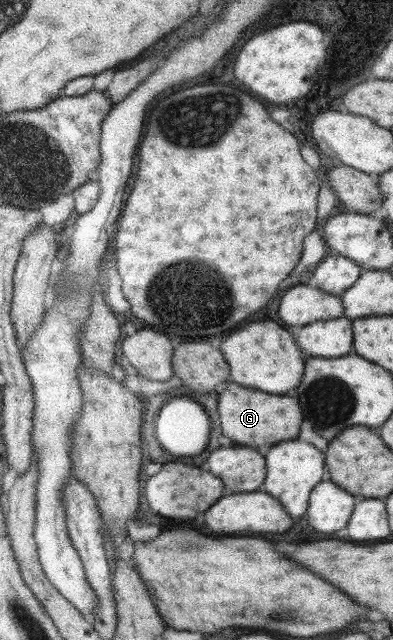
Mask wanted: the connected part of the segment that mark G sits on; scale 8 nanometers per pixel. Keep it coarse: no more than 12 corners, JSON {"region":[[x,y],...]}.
{"region":[[228,383],[222,435],[262,447],[296,439],[296,397]]}

